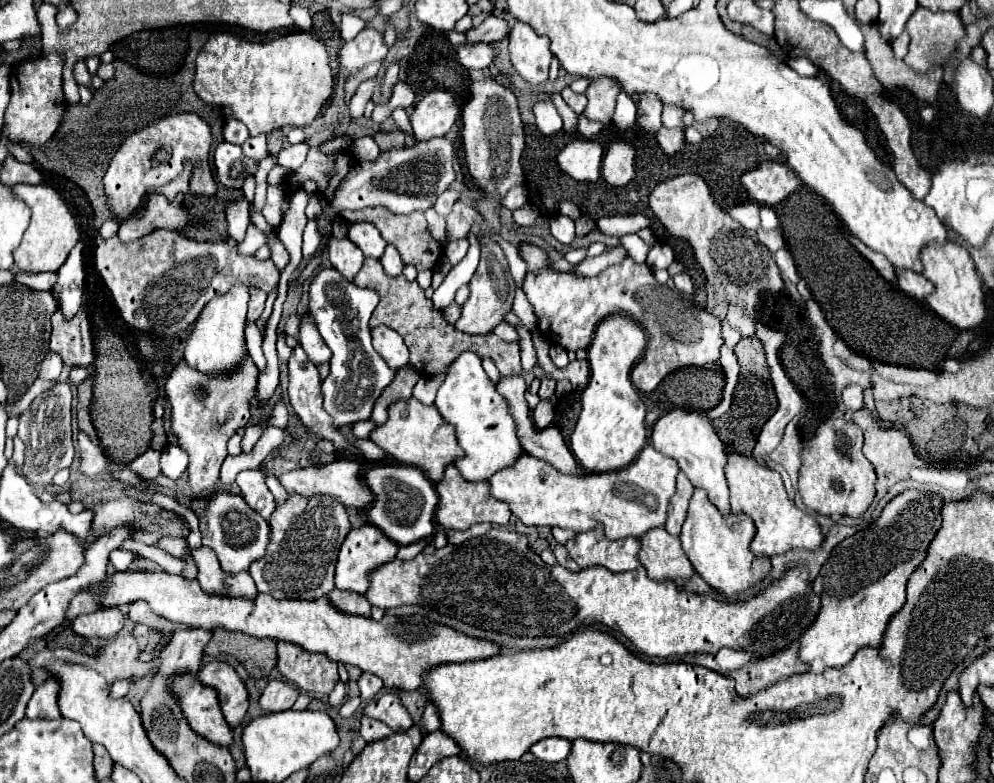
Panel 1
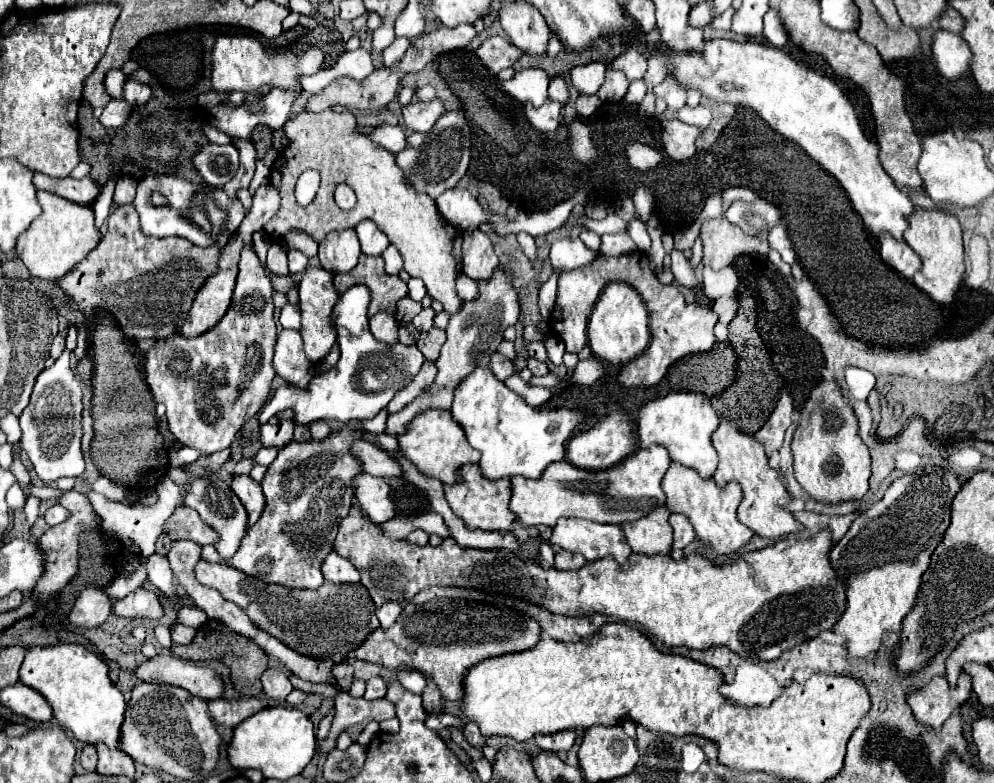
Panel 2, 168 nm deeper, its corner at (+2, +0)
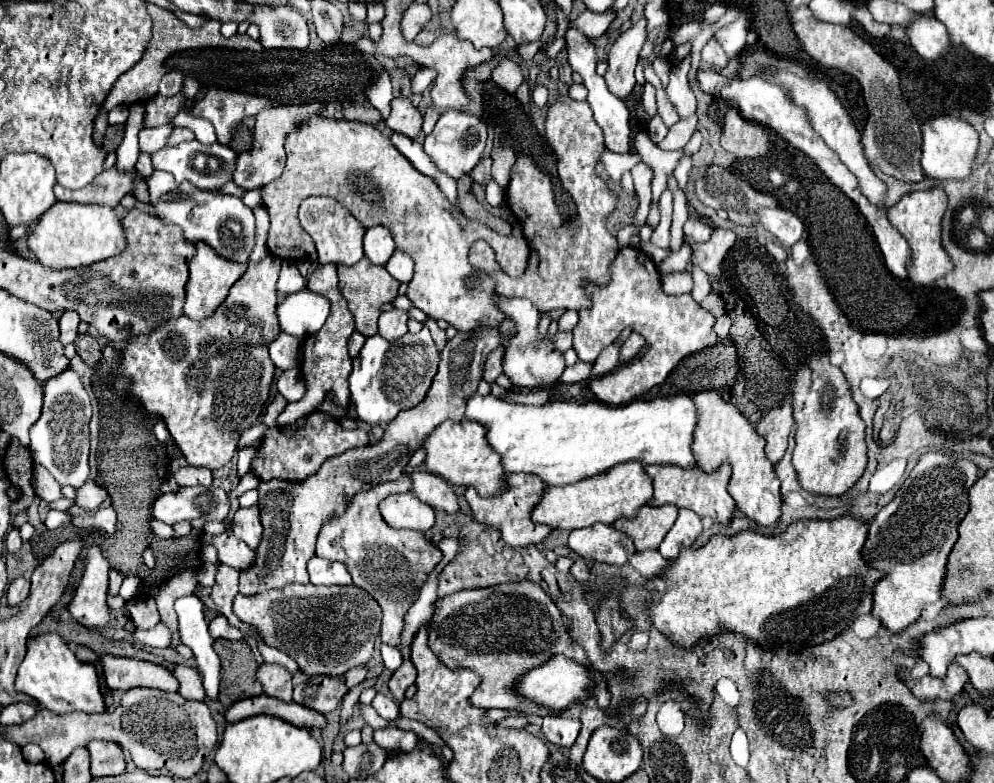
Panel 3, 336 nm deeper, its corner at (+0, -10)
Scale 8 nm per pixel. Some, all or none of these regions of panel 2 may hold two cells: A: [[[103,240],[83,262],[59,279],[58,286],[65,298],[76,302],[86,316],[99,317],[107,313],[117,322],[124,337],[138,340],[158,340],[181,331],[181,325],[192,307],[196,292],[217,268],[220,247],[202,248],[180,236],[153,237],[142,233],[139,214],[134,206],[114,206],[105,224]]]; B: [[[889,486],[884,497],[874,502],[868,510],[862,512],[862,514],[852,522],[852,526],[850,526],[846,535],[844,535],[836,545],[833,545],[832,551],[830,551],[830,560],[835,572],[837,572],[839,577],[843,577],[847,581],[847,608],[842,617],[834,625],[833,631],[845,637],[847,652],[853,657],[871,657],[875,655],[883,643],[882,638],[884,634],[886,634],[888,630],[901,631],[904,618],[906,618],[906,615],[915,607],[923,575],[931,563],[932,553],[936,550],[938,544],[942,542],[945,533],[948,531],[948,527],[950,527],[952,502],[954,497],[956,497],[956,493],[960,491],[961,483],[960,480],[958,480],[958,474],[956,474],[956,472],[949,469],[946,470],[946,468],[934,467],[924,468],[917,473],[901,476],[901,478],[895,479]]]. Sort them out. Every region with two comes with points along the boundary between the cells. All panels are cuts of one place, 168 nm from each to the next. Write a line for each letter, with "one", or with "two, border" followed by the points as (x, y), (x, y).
A: one
B: one

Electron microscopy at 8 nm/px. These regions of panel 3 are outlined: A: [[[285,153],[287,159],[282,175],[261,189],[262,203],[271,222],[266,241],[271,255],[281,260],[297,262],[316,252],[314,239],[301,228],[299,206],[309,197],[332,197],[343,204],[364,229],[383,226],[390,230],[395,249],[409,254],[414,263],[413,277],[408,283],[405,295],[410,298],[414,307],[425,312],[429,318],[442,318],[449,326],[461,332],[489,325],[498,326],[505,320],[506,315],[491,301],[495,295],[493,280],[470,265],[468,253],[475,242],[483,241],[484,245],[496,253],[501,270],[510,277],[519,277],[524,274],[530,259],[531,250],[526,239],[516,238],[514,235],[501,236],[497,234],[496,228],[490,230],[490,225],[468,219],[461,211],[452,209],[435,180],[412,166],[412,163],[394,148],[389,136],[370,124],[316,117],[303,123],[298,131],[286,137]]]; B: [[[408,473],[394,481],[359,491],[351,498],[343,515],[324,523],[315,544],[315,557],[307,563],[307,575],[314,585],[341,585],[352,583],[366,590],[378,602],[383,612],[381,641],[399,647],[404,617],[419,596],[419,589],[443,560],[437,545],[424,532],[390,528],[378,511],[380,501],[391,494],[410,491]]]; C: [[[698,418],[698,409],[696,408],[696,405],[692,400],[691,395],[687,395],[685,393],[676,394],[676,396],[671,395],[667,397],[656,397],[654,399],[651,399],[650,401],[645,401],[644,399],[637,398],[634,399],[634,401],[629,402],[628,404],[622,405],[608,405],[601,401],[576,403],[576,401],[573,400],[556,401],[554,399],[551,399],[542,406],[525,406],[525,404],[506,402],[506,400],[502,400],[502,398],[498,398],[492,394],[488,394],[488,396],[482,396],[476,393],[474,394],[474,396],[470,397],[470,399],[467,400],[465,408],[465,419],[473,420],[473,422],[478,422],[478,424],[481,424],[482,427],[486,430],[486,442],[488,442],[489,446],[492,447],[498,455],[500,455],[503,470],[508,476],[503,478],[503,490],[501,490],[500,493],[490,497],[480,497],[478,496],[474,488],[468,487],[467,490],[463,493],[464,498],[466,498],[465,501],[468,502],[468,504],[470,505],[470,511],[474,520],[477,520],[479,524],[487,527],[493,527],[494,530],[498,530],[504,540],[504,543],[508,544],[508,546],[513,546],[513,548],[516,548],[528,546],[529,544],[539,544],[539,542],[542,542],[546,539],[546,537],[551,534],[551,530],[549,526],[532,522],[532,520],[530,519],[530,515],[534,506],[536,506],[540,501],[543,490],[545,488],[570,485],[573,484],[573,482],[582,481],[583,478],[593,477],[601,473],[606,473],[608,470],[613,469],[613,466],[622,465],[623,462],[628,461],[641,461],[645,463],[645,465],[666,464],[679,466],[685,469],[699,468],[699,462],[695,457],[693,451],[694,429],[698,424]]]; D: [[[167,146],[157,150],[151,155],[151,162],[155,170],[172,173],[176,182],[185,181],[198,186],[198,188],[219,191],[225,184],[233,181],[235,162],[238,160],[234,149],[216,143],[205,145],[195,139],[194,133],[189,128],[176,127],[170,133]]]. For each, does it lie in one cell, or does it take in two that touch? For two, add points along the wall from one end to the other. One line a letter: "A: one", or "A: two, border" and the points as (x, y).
A: one
B: two, border (315, 556), (339, 560), (345, 566), (353, 582)
C: two, border (508, 476), (519, 472), (532, 473), (545, 487)
D: two, border (194, 139), (181, 141), (166, 147)

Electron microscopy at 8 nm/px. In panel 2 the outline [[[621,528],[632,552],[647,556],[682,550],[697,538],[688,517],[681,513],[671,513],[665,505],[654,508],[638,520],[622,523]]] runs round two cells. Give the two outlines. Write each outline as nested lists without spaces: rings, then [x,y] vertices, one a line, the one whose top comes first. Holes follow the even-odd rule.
[[[665,505],[654,508],[647,516],[621,524],[625,540],[632,552],[655,556],[672,551],[673,528],[669,517],[671,511]]]
[[[671,513],[669,522],[673,528],[672,550],[682,550],[687,544],[697,538],[694,526],[690,524],[686,515]]]

